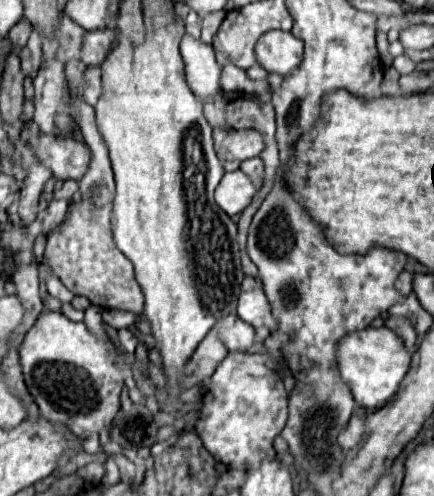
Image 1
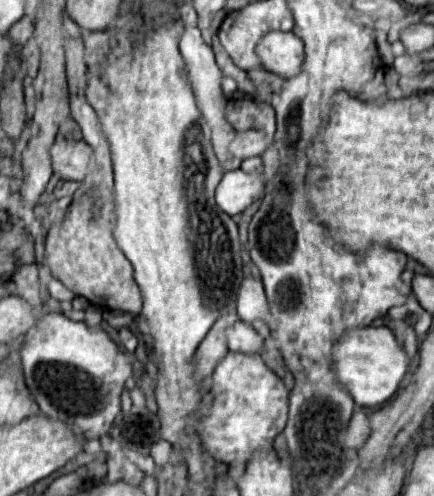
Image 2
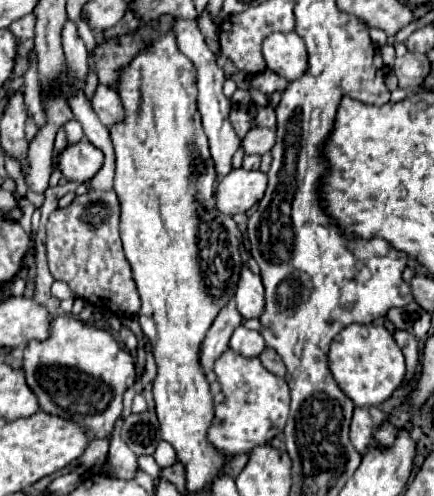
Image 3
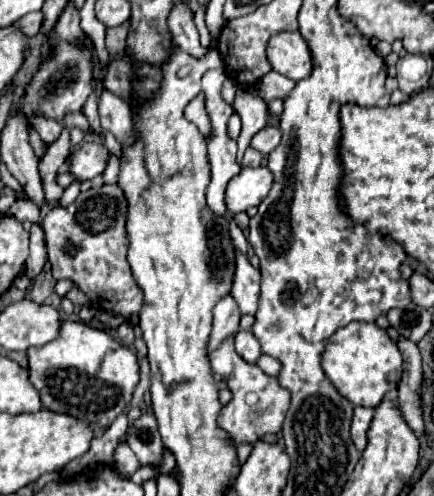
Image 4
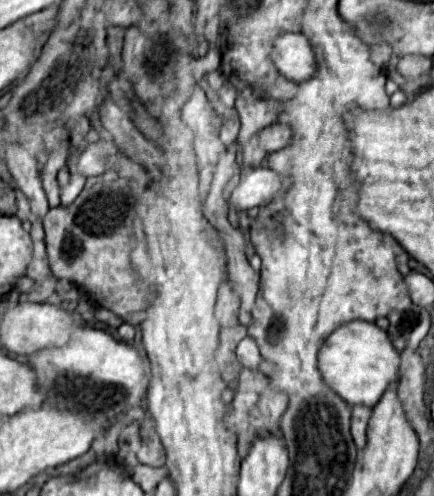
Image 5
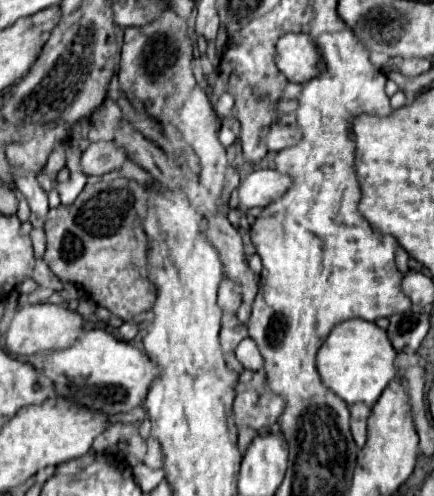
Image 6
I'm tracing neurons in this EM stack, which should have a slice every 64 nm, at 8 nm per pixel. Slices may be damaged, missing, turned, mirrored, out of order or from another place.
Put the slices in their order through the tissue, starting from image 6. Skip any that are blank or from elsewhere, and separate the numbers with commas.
6, 5, 4, 3, 2, 1

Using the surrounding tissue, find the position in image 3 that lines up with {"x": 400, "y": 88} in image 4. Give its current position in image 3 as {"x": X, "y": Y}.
{"x": 400, "y": 88}

